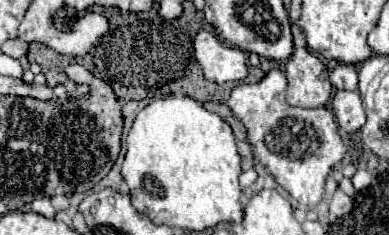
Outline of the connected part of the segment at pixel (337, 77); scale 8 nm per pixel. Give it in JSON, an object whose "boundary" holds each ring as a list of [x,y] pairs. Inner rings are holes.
{"boundary":[[[339,63],[337,67],[333,67],[329,71],[329,77],[331,77],[331,83],[333,83],[335,89],[357,91],[357,67]]]}

